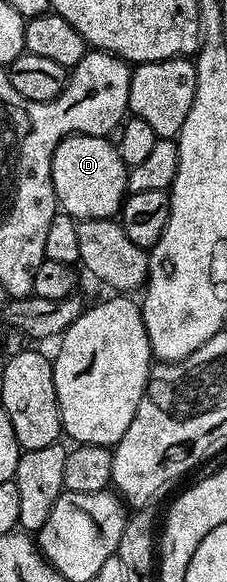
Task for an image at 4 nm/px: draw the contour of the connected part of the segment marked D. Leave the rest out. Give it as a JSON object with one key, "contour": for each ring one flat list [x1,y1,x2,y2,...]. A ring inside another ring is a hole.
{"contour":[[72,135,55,146,51,179,58,208,74,219,111,219,122,210,129,193,129,169,107,137]]}

